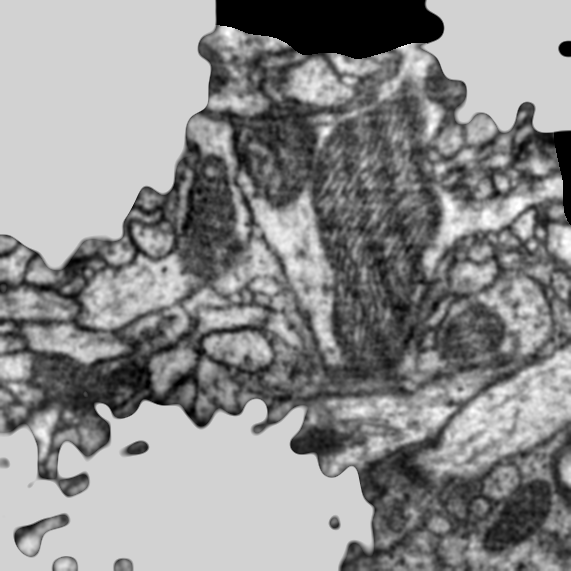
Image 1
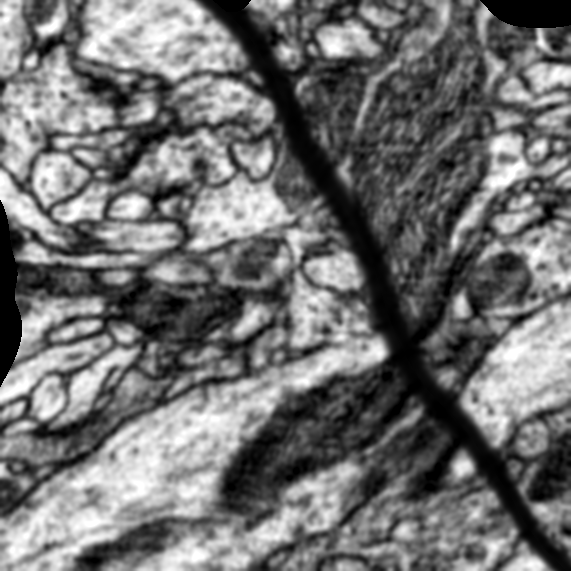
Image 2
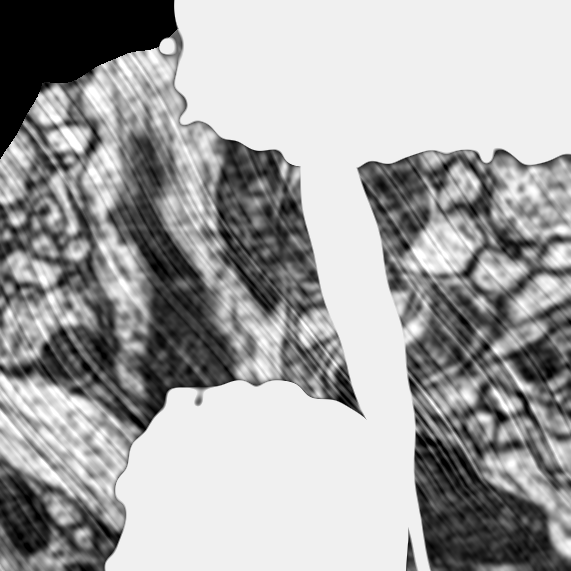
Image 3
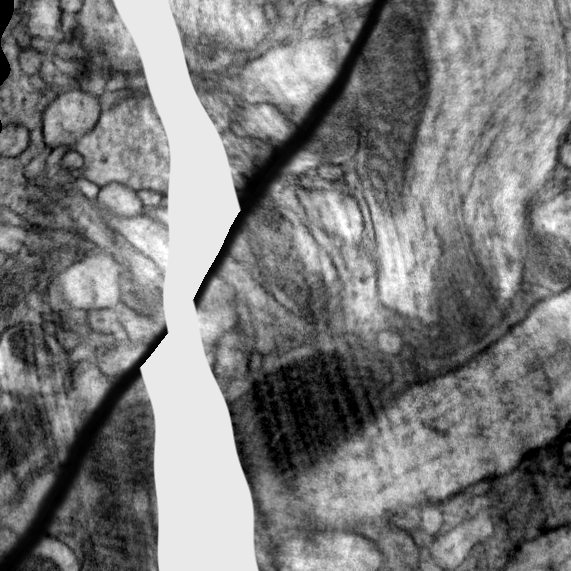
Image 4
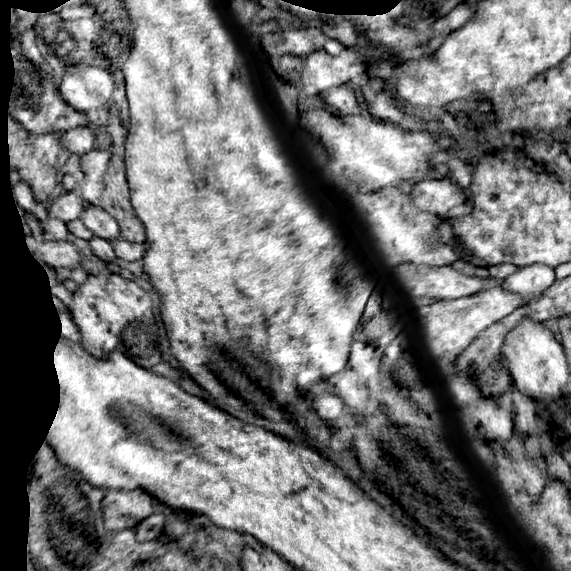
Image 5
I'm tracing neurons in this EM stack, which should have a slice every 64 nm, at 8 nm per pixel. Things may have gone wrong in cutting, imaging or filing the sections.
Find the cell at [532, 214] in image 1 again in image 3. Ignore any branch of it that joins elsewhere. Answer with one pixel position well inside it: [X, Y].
[42, 244]

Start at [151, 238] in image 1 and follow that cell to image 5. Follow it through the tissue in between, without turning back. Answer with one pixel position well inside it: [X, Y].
[435, 197]

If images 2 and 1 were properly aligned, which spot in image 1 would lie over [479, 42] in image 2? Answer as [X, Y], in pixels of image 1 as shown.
[429, 87]

